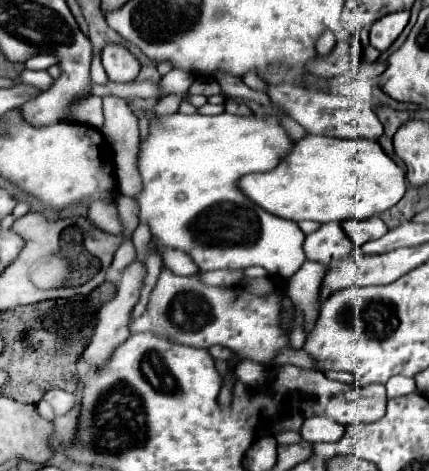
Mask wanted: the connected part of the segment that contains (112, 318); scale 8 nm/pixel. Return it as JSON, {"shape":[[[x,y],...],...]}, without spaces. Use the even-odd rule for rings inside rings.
{"shape":[[[138,260],[132,262],[132,264],[124,270],[124,274],[122,274],[122,280],[120,280],[120,284],[118,284],[118,292],[116,292],[114,300],[106,302],[106,304],[108,304],[106,308],[104,308],[104,306],[100,308],[100,312],[98,312],[98,316],[96,316],[98,322],[96,322],[96,328],[94,328],[94,336],[92,336],[90,344],[88,344],[86,350],[84,350],[84,356],[86,356],[86,360],[90,362],[90,366],[100,366],[100,364],[104,364],[104,362],[110,358],[110,354],[116,350],[116,346],[120,346],[120,344],[130,336],[130,332],[128,332],[130,312],[132,312],[132,308],[134,308],[136,302],[138,302],[144,274],[146,274],[144,264],[138,262]],[[104,310],[110,310],[110,312],[104,312]]]}

